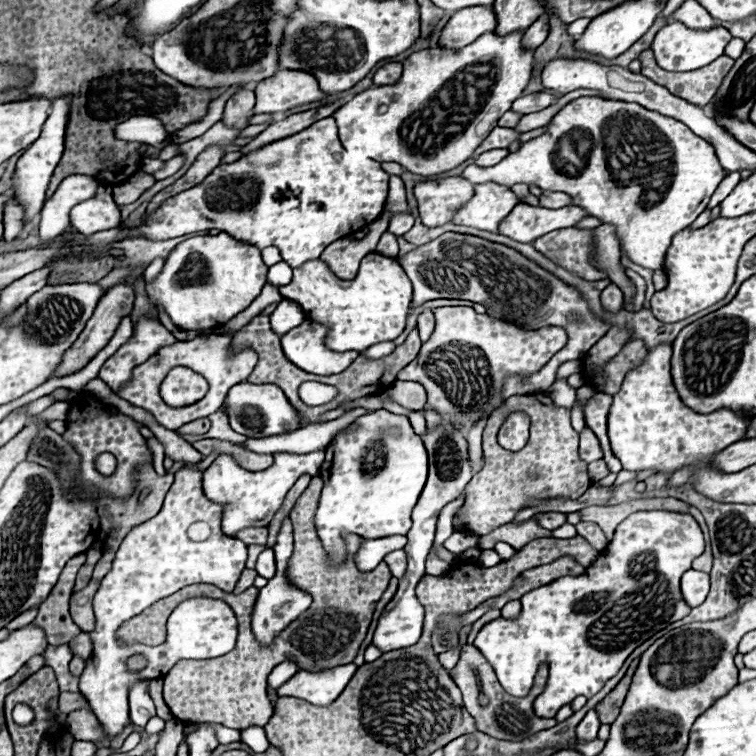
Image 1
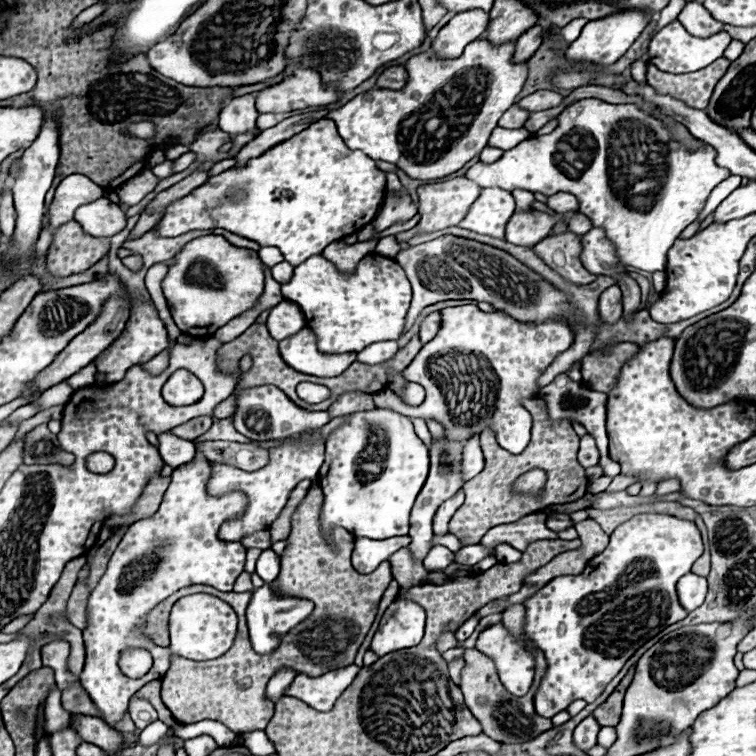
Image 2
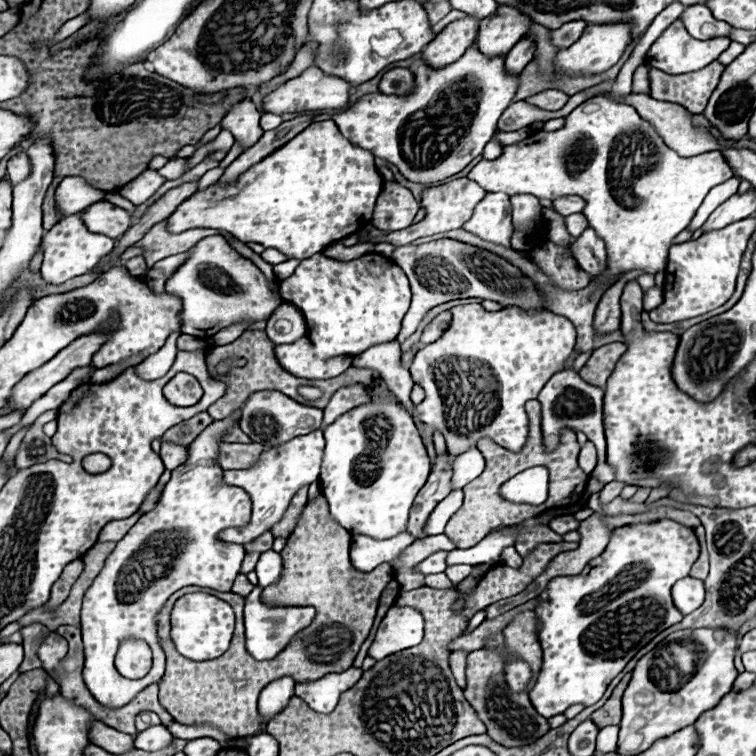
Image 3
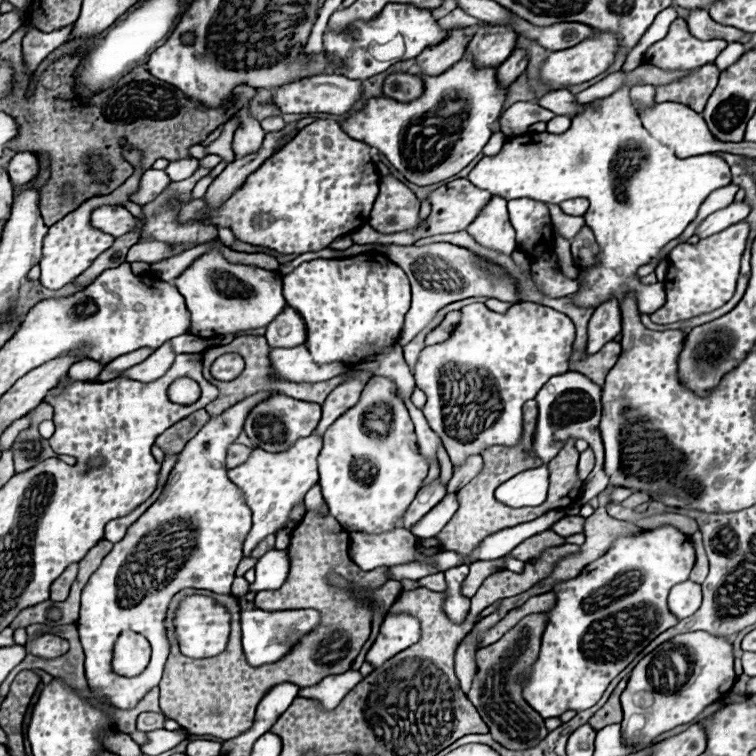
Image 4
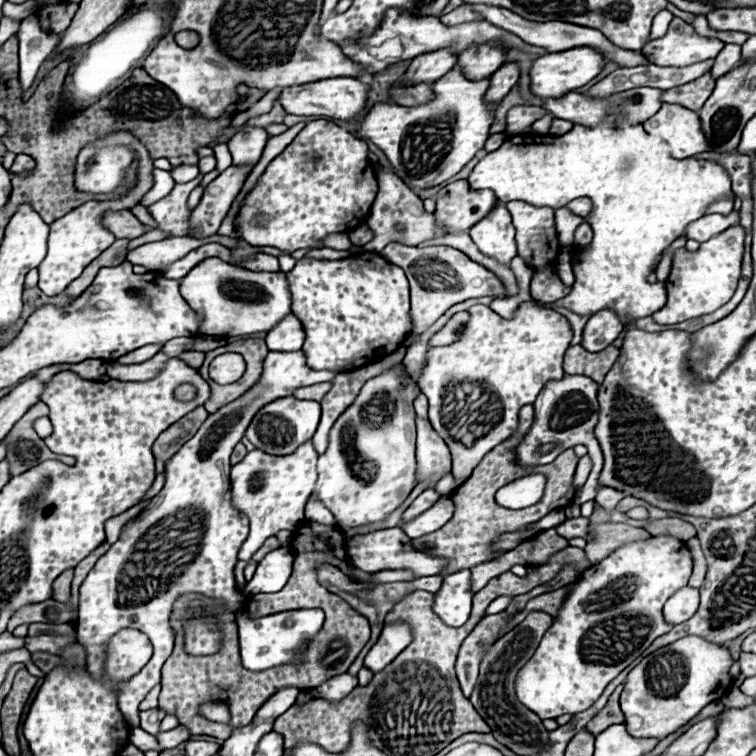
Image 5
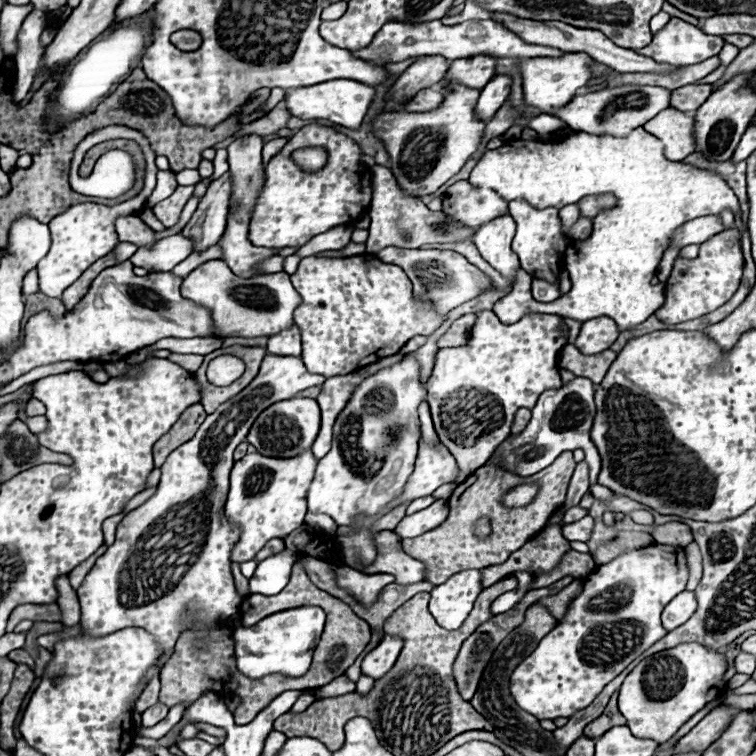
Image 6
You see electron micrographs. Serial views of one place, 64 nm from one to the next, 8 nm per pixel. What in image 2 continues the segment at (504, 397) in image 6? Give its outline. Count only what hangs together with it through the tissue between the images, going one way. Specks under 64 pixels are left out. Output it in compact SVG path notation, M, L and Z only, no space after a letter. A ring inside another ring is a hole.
M454 306L440 310L442 324L434 340L422 346L418 356L408 364L408 368L402 372L402 376L408 382L416 382L424 386L426 400L420 406L412 407L404 404L397 396L372 396L374 403L379 408L389 408L410 418L434 418L442 422L446 428L446 434L450 440L466 442L472 434L480 434L484 428L492 426L496 432L498 444L512 452L520 454L526 444L530 442L530 426L532 418L522 408L520 400L528 396L536 396L536 380L552 360L570 348L574 336L570 332L570 326L564 322L544 322L544 324L532 324L532 322L520 322L500 312L484 314L476 306Z

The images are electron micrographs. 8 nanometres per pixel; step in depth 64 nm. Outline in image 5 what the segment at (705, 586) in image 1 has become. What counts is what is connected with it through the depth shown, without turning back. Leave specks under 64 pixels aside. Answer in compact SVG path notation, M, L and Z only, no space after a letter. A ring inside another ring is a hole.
M684 586L676 590L664 604L664 618L670 624L682 624L694 616L694 612L698 610L698 604L700 604L698 588Z

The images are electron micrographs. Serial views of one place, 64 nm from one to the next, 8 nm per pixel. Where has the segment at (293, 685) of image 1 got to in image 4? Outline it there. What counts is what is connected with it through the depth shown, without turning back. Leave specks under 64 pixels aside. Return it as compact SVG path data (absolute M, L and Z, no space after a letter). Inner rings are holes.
M348 670L344 674L332 674L320 680L314 686L300 688L298 696L318 702L324 710L332 710L340 704L340 700L362 680L362 674L358 670Z

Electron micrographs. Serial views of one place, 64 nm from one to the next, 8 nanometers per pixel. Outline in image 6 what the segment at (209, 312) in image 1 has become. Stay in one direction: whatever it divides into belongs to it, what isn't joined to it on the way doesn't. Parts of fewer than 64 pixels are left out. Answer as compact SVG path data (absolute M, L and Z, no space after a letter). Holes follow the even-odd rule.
M208 260L208 262L200 264L196 270L192 270L184 278L184 282L182 282L182 296L192 300L192 302L196 302L198 306L208 308L210 314L212 314L212 326L222 336L246 336L246 338L272 336L272 334L288 328L292 324L292 314L294 314L294 310L300 304L300 296L292 288L290 276L286 272L260 274L260 276L252 276L252 278L242 278L242 276L236 276L228 268L228 264L224 264L222 260Z

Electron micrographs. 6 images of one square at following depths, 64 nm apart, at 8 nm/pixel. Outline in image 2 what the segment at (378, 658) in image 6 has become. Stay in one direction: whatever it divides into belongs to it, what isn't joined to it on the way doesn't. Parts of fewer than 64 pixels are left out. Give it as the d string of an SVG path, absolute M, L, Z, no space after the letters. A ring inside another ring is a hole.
M402 588L398 598L384 612L372 640L372 650L378 656L412 648L424 636L424 608L406 598L408 588Z

